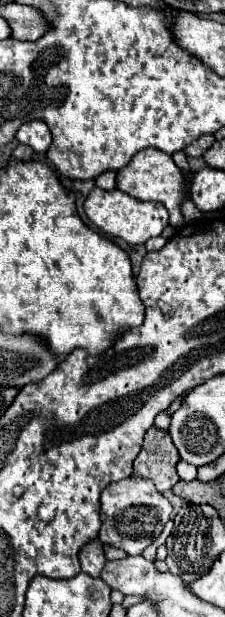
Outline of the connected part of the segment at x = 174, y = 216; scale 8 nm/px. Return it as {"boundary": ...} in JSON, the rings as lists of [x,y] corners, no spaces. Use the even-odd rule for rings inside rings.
{"boundary":[[[152,148],[140,150],[136,154],[136,158],[132,158],[130,164],[118,172],[118,188],[136,200],[164,204],[166,210],[170,212],[170,226],[172,228],[184,226],[184,214],[182,214],[180,204],[188,196],[190,182],[186,180],[184,172],[178,166],[174,166],[174,160],[170,154],[164,154],[164,152],[152,150]]]}

